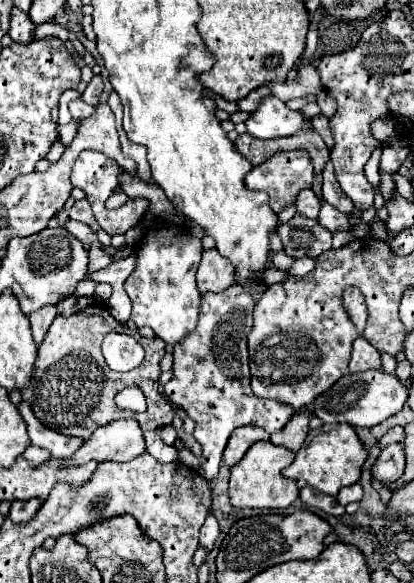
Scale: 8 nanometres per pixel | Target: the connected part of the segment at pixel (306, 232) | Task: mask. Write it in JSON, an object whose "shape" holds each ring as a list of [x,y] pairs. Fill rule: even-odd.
{"shape":[[[299,213],[289,223],[279,223],[277,233],[283,241],[283,251],[295,259],[319,257],[333,245],[333,233],[321,227],[319,221]]]}

